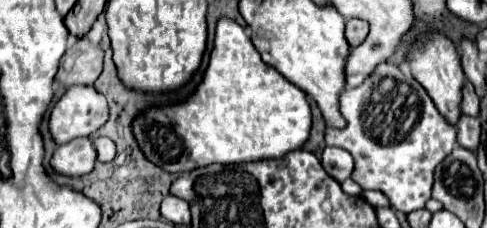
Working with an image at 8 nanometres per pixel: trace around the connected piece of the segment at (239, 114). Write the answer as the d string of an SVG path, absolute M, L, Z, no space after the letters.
M220 17L208 67L194 93L180 103L140 111L132 119L132 133L148 161L168 173L184 173L210 163L282 157L302 147L310 125L306 93L260 59L244 27Z

